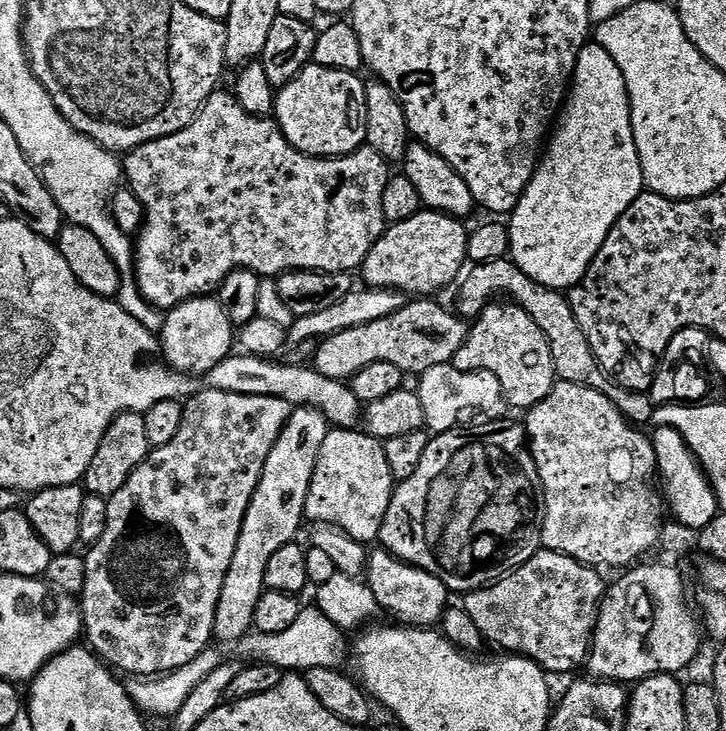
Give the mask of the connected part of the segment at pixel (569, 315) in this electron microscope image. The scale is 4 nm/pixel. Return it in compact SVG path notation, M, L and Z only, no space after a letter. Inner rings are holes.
M508 258L485 264L472 264L463 279L459 281L459 288L461 302L469 304L473 310L483 308L485 304L493 303L497 298L511 297L526 310L526 314L530 314L530 318L534 318L538 330L542 330L550 346L550 354L554 358L554 370L560 380L598 390L598 394L614 402L617 410L633 426L653 423L657 405L652 404L651 395L648 392L632 392L629 388L623 388L605 372L596 355L590 350L590 342L586 342L586 334L582 334L582 326L578 326L578 318L574 318L569 297L563 291L534 282L534 278L522 274L522 270L518 270L518 266Z

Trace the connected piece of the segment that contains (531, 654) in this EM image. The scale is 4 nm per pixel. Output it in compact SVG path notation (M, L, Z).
M547 550L535 552L525 564L513 569L509 576L501 575L488 587L467 593L462 601L464 612L470 614L474 626L478 626L478 630L489 645L497 644L498 647L504 648L500 650L505 653L526 656L538 667L543 668L545 673L583 669L588 658L588 650L592 647L596 613L600 610L600 602L606 591L606 583L604 584L603 578L600 577L603 575L595 567L578 562L566 554Z

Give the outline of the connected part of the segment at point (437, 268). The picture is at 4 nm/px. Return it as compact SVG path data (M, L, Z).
M421 210L414 214L414 218L406 218L406 222L385 227L384 232L378 238L378 242L372 245L370 254L364 259L362 273L363 282L369 289L395 289L403 294L411 294L416 298L428 298L432 292L440 292L447 284L455 285L461 279L468 260L468 234L469 229L463 228L461 221L455 216L447 216L441 212Z

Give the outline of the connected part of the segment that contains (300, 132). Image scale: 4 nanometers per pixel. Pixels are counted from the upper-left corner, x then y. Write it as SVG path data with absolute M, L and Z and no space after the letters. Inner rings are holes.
M312 62L307 67L301 69L296 77L289 82L288 85L279 89L276 93L276 107L274 109L274 119L277 126L282 130L282 134L290 142L290 146L294 146L300 152L306 153L307 156L319 156L321 158L335 158L337 156L349 156L351 152L355 152L357 148L361 147L367 141L366 134L366 94L364 89L366 87L365 81L360 81L361 77L355 72L343 72L342 70L334 70L333 68L323 68L322 65Z

